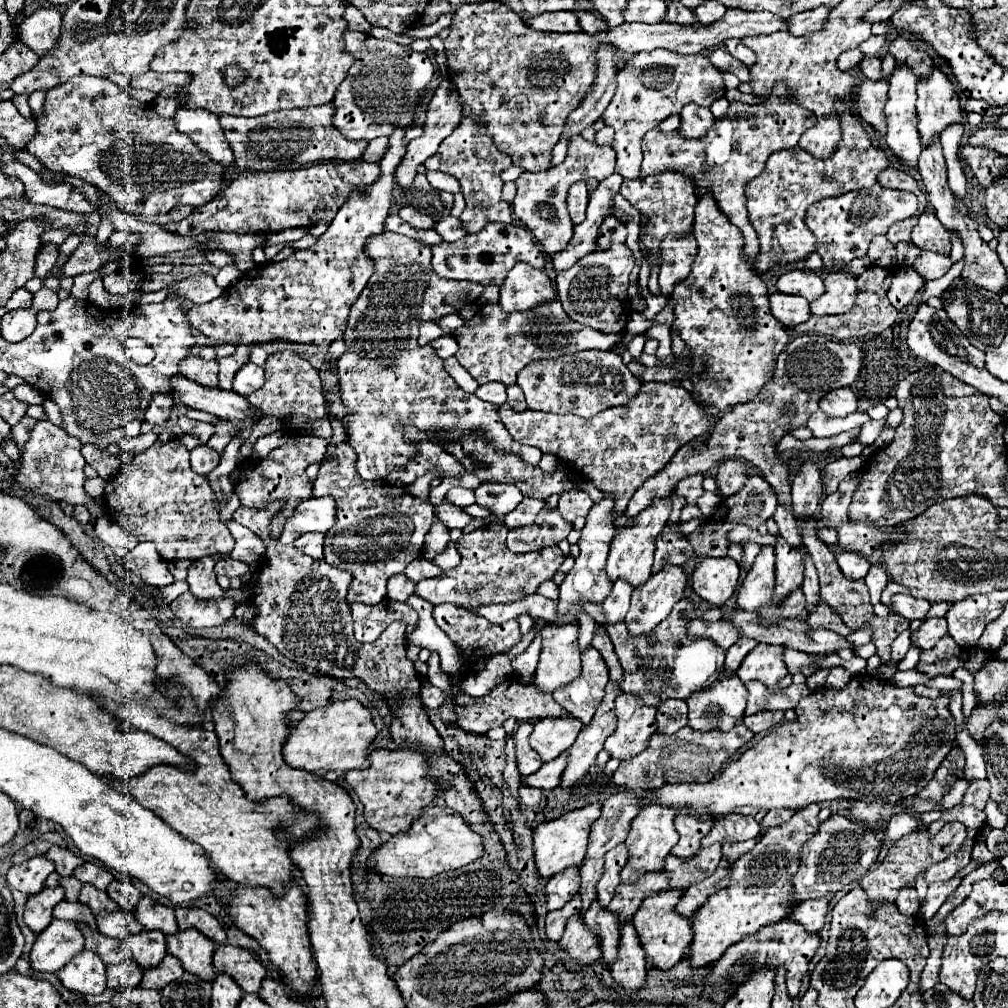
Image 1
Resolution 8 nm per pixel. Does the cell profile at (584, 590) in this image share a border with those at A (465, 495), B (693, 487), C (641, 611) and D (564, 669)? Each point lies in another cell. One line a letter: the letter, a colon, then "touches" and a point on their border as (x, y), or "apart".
A: apart
B: apart
C: apart
D: touches (564, 624)

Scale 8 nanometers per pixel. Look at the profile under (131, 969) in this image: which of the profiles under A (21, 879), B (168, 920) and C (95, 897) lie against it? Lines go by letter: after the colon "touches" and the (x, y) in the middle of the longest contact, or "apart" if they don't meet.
A: apart
B: apart
C: apart

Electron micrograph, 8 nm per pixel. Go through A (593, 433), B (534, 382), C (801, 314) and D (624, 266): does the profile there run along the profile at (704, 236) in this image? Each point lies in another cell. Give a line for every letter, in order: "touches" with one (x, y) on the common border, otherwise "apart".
A: touches (655, 381)
B: touches (633, 374)
C: touches (774, 315)
D: apart

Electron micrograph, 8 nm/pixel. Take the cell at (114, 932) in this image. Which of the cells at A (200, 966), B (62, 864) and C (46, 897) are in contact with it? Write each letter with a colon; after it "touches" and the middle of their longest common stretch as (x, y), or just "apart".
A: apart
B: apart
C: apart

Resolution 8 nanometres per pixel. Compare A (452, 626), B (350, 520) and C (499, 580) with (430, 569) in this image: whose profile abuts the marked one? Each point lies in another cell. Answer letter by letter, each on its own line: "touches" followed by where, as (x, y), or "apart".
A: apart
B: touches (410, 562)
C: touches (429, 578)

